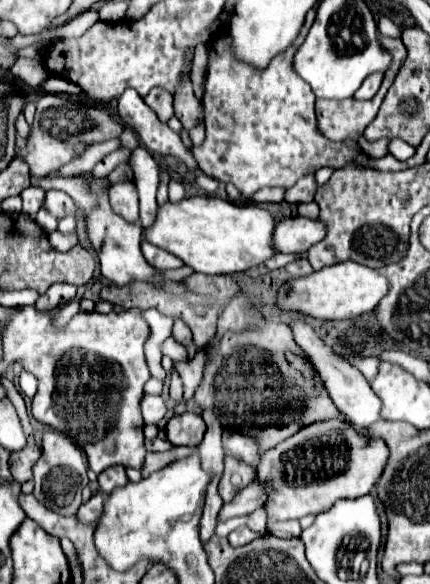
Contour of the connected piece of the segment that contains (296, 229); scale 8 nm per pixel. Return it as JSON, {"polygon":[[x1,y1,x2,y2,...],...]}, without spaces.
{"polygon":[[287,218,275,222,273,248,283,254,305,254,315,242,325,238,325,226,319,220]]}

